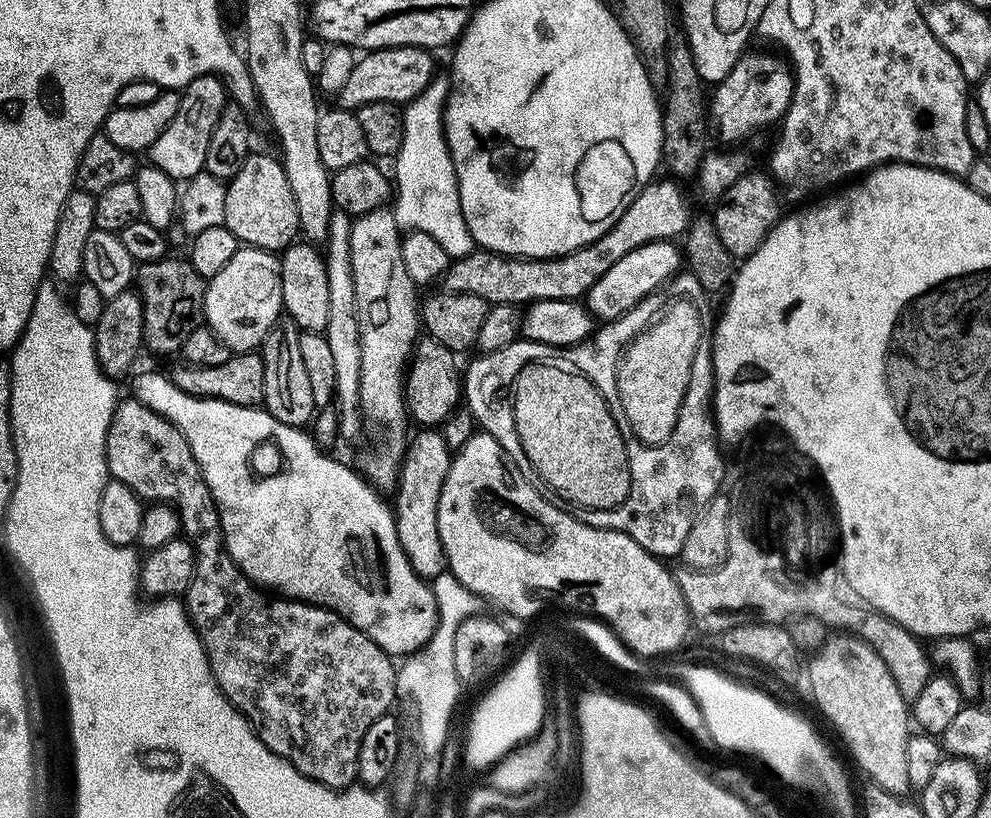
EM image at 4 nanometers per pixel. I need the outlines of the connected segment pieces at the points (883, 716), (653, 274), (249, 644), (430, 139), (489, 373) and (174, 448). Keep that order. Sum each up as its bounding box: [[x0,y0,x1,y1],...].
[[806,634,912,797],[586,240,681,321],[192,576,398,790],[394,96,474,258],[462,338,532,470],[104,398,235,582]]

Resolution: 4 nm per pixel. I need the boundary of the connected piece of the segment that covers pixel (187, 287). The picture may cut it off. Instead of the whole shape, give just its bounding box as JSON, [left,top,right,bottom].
[134,259,205,356]

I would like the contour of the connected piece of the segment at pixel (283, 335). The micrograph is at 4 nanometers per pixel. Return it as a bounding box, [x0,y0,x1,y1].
[262,319,318,428]

